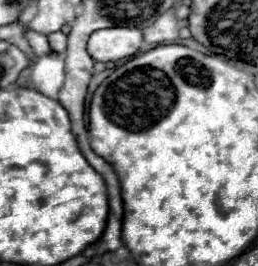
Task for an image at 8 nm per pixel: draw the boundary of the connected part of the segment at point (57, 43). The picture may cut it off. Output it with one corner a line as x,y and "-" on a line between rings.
57,31
57,33
51,33
47,39
49,39
49,45
53,47
55,53
59,53
59,55
65,53
65,47
67,47
67,35
63,35
61,31

